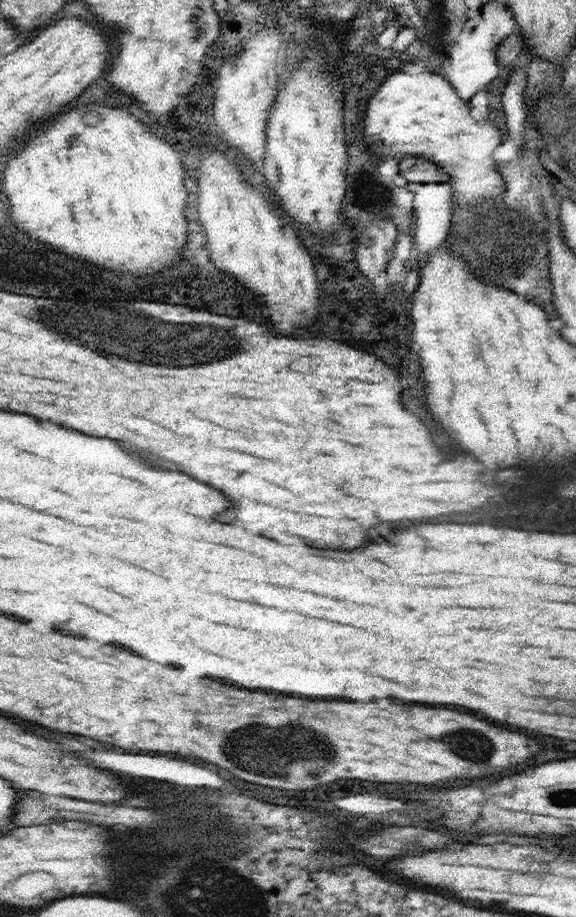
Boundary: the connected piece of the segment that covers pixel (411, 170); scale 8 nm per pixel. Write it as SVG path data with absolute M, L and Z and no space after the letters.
M403 156L399 166L397 166L399 174L405 176L407 182L415 184L445 184L449 182L449 176L437 168L435 164L427 162L427 160L417 160L415 156Z

